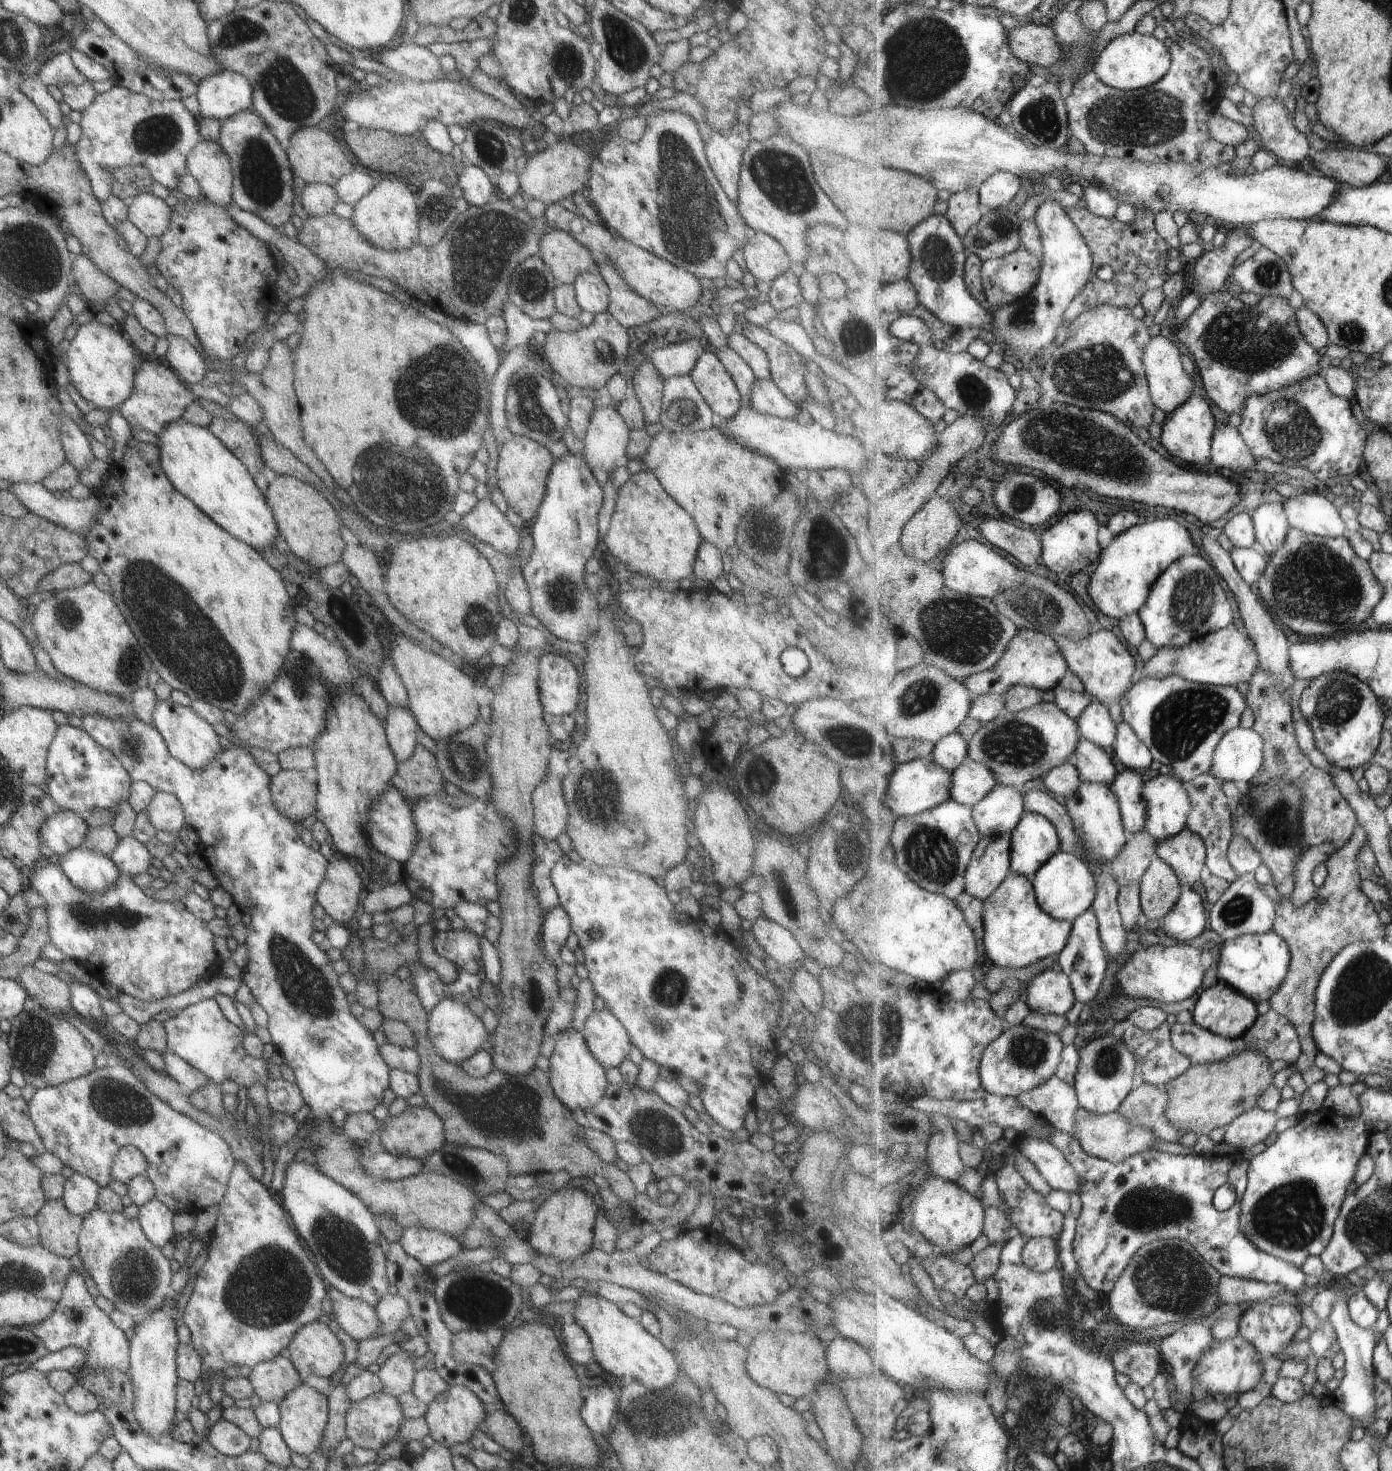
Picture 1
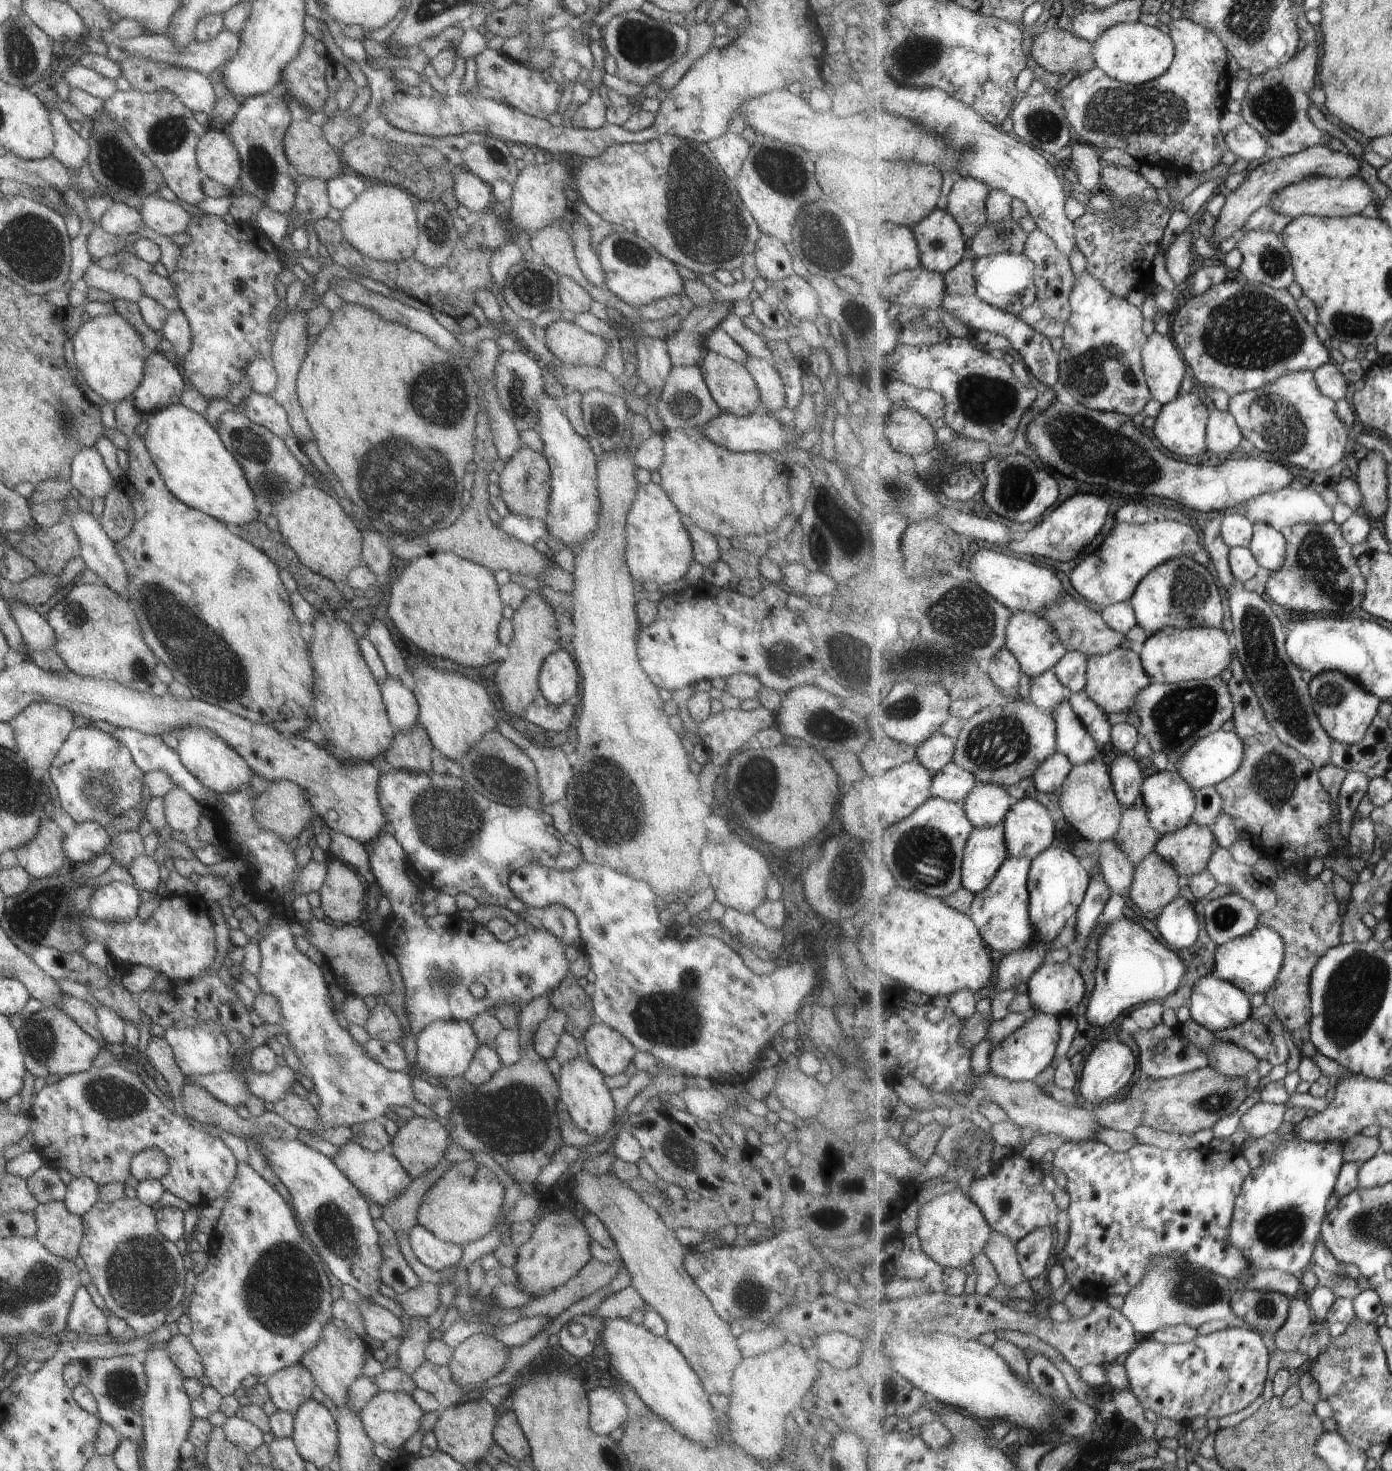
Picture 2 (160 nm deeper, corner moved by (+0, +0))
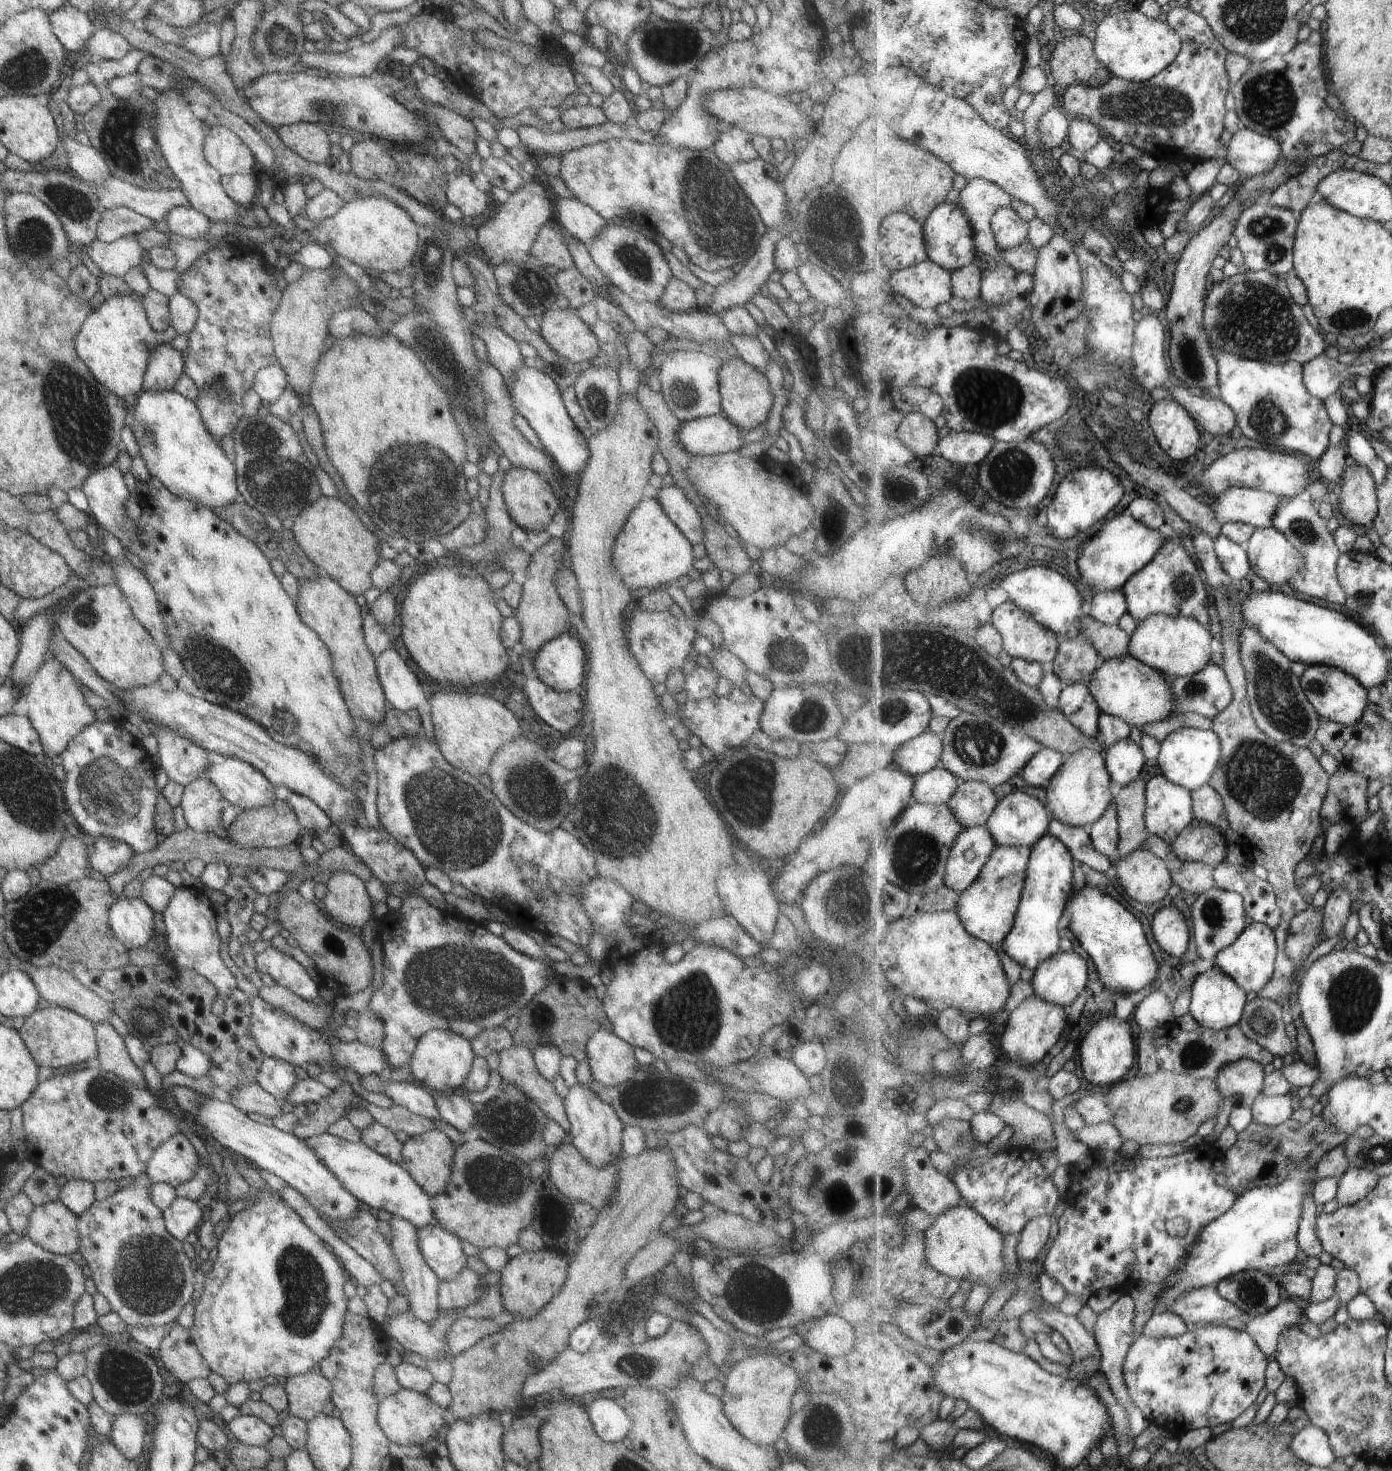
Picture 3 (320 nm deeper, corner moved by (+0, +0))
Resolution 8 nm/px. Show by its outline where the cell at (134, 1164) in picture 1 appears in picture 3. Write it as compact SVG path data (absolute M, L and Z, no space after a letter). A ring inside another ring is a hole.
M181 1131L157 1146L146 1159L143 1174L152 1183L166 1183L171 1187L193 1176L197 1164L197 1152Z

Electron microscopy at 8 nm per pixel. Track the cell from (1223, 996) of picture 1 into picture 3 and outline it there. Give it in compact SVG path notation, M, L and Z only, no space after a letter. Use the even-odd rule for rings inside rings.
M1214 965L1209 970L1197 975L1192 981L1192 1004L1190 1014L1198 1025L1209 1030L1226 1030L1236 1026L1244 1017L1247 1006L1247 992L1240 984L1224 974Z

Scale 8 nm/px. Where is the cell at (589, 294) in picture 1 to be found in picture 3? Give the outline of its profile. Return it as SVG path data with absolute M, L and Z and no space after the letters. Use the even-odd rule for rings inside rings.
M558 197L555 200L555 216L560 228L586 247L605 226L605 220L599 214L575 198Z

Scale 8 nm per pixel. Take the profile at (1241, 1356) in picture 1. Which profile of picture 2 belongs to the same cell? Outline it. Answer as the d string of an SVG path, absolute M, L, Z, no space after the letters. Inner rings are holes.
M1225 1328L1206 1336L1197 1336L1189 1344L1163 1344L1151 1336L1143 1337L1137 1348L1127 1356L1127 1368L1131 1391L1143 1409L1153 1411L1159 1417L1170 1418L1176 1422L1186 1422L1202 1416L1213 1424L1215 1420L1247 1410L1261 1401L1263 1386L1269 1372L1269 1348L1265 1346L1260 1334L1242 1328Z

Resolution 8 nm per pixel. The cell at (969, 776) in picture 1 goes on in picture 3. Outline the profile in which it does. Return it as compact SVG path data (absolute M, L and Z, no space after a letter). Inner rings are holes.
M940 766L917 777L913 796L916 801L926 804L946 804L963 782L959 776L952 774L951 770Z

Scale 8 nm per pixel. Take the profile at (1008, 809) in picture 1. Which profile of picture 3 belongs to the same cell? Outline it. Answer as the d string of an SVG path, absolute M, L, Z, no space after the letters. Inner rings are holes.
M965 781L946 804L956 811L957 818L967 829L987 825L1000 802L988 783Z

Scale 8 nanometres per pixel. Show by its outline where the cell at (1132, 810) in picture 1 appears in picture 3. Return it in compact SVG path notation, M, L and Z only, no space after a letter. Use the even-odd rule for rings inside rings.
M1125 738L1125 740L1113 744L1106 748L1103 754L1112 780L1121 786L1135 784L1147 762L1140 744L1131 738L1129 740Z

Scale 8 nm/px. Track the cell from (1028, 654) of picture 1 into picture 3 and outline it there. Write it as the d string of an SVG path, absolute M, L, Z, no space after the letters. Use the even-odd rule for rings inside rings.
M1007 600L999 605L993 612L993 626L1003 636L1003 649L1012 659L1023 658L1027 662L1041 662L1045 666L1050 666L1057 657L1060 649L1060 639L1049 626L1043 626L1041 622L1023 611L1015 603Z

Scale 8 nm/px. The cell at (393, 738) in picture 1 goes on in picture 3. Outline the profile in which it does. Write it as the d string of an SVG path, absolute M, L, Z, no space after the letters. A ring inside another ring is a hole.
M391 646L374 658L386 706L399 712L418 710L425 705L423 690L404 661Z

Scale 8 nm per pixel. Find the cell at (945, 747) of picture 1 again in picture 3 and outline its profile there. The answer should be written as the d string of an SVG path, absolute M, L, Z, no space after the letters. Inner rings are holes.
M929 730L899 746L893 766L919 777L941 766L945 750L943 736Z

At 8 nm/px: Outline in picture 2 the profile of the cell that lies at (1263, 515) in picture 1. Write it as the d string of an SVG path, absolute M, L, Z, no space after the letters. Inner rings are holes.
M1265 522L1256 523L1255 535L1249 548L1261 564L1263 573L1269 574L1283 568L1287 556L1287 542L1285 535L1275 526L1269 526Z

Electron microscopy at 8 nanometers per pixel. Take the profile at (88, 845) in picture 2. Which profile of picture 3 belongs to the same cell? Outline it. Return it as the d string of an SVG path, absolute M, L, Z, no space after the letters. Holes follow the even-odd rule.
M93 836L94 842L91 845L85 845L85 856L87 862L94 871L101 873L105 878L121 870L131 858L133 851L123 842L106 838L105 836Z

